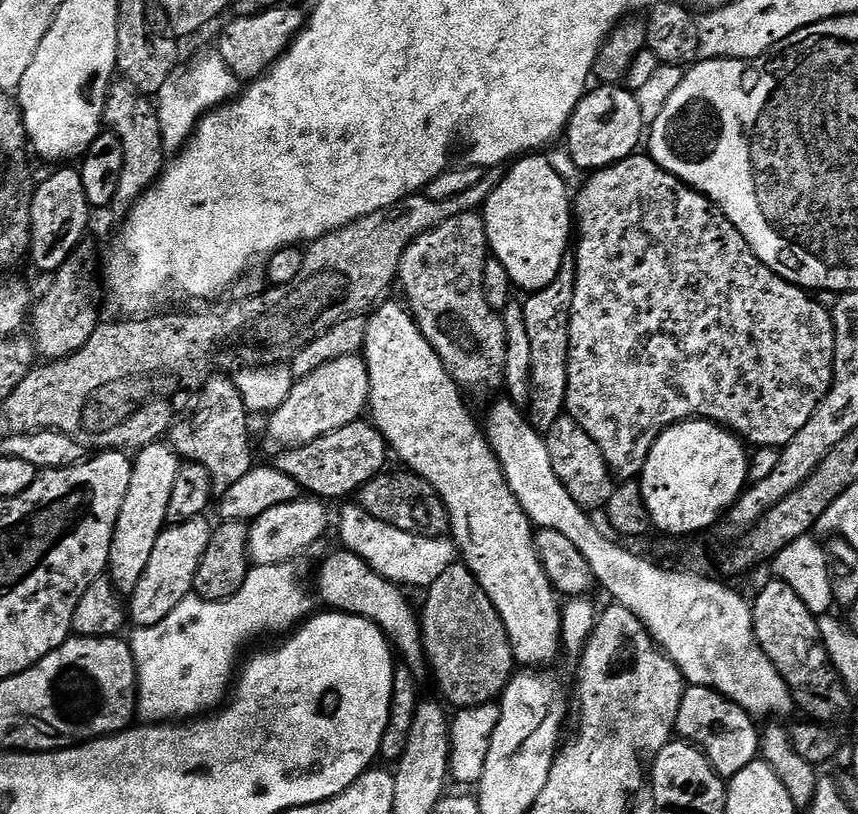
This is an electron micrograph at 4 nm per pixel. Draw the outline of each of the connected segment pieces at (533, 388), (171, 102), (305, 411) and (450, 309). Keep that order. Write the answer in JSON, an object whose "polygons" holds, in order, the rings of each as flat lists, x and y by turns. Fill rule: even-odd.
{"polygons":[[[568,253,563,258,562,270,556,276,554,283,550,287,544,288,540,292,529,295,524,302,525,324,531,344,531,374,529,386,528,407,532,410,530,418,533,425,539,431,550,431,555,427,567,409,567,398,569,388,569,322,572,320,572,310,574,302,574,290,577,286,577,266,573,253]],[[212,50,209,56,194,61,189,68,184,67,177,67,176,72,166,78,166,86,162,86,162,90,154,96,158,122,162,122,164,151,168,154,183,152,200,121,217,106,225,103,233,95,232,87,238,84,238,77,229,70,216,50]],[[360,354,340,357,295,383,289,397,271,413,268,432,274,443,299,450,304,445,314,444,320,437,357,423,363,412,365,415,371,395,367,359]],[[475,211,462,213,442,222,437,228,423,232,408,247,400,263,398,280,401,285,404,283,404,292,412,299,410,311,426,334,432,333,436,327,441,328,456,340,463,351,470,355,484,355,492,360,502,357,508,338,501,313,488,305,488,296,484,293,484,271,488,268,488,260,490,261,490,249,483,215]]]}

